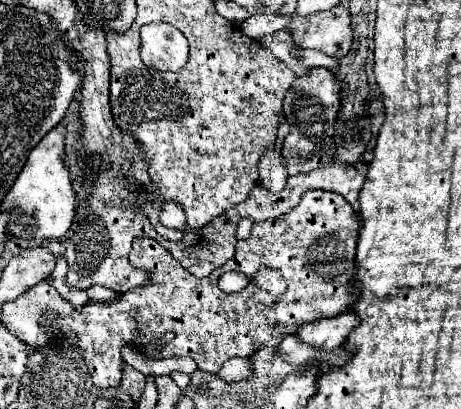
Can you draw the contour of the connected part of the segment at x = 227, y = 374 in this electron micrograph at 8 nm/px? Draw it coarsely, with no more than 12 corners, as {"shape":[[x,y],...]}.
{"shape":[[232,358],[216,376],[224,382],[250,378],[250,358]]}

